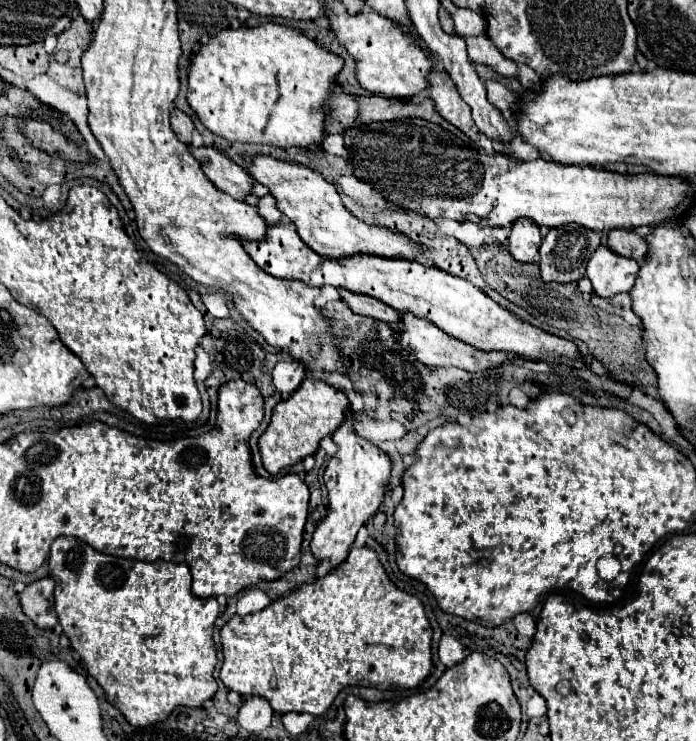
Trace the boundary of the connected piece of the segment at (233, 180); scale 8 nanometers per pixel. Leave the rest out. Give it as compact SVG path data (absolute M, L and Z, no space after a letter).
M188 145L188 149L196 157L196 161L200 161L204 175L214 183L214 187L232 195L234 199L244 201L254 183L254 179L244 171L244 167L236 165L230 157L226 157L214 147Z

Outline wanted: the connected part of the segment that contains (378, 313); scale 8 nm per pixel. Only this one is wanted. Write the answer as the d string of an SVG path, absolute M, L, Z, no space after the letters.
M340 291L340 295L348 303L348 307L358 315L372 317L372 319L378 319L384 323L394 323L394 325L400 323L400 313L392 311L392 307L380 303L378 299L370 299L368 295L356 295L350 291Z

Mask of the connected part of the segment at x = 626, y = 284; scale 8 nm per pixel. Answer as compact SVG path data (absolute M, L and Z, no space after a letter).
M600 245L588 261L586 275L592 281L598 297L614 297L628 293L638 277L638 261L612 253L606 245Z

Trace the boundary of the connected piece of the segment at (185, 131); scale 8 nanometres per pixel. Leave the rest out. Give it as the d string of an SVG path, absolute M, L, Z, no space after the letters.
M172 109L172 115L170 115L170 121L172 121L172 129L174 129L174 133L178 135L178 139L182 141L182 143L190 143L190 135L192 135L192 131L194 131L194 123L192 123L192 119L184 113L184 111L180 111L180 109Z

